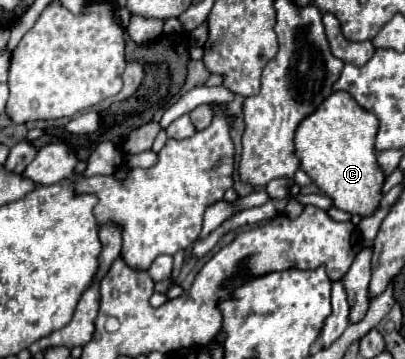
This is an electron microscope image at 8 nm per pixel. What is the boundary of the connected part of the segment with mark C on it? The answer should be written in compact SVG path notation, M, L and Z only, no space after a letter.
M335 91L299 125L295 133L295 149L301 159L301 169L325 195L333 199L337 209L351 215L371 217L383 197L381 187L385 183L385 173L377 163L377 129L379 121L371 111L359 107L349 93Z

